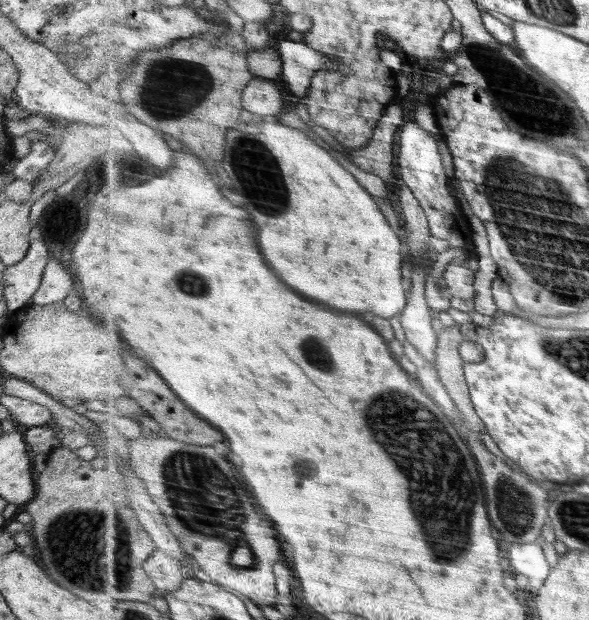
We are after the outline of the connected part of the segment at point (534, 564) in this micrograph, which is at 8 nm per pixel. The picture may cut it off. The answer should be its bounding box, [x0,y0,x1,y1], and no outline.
[511,543,551,589]

